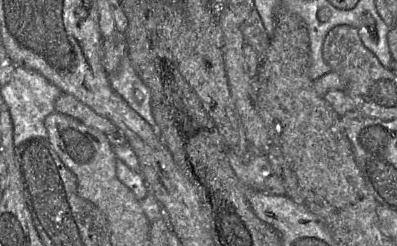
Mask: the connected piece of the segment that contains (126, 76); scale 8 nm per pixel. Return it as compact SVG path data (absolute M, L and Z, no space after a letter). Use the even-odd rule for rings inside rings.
M127 55L121 61L117 71L109 76L112 88L132 109L156 129L150 90L136 72Z

